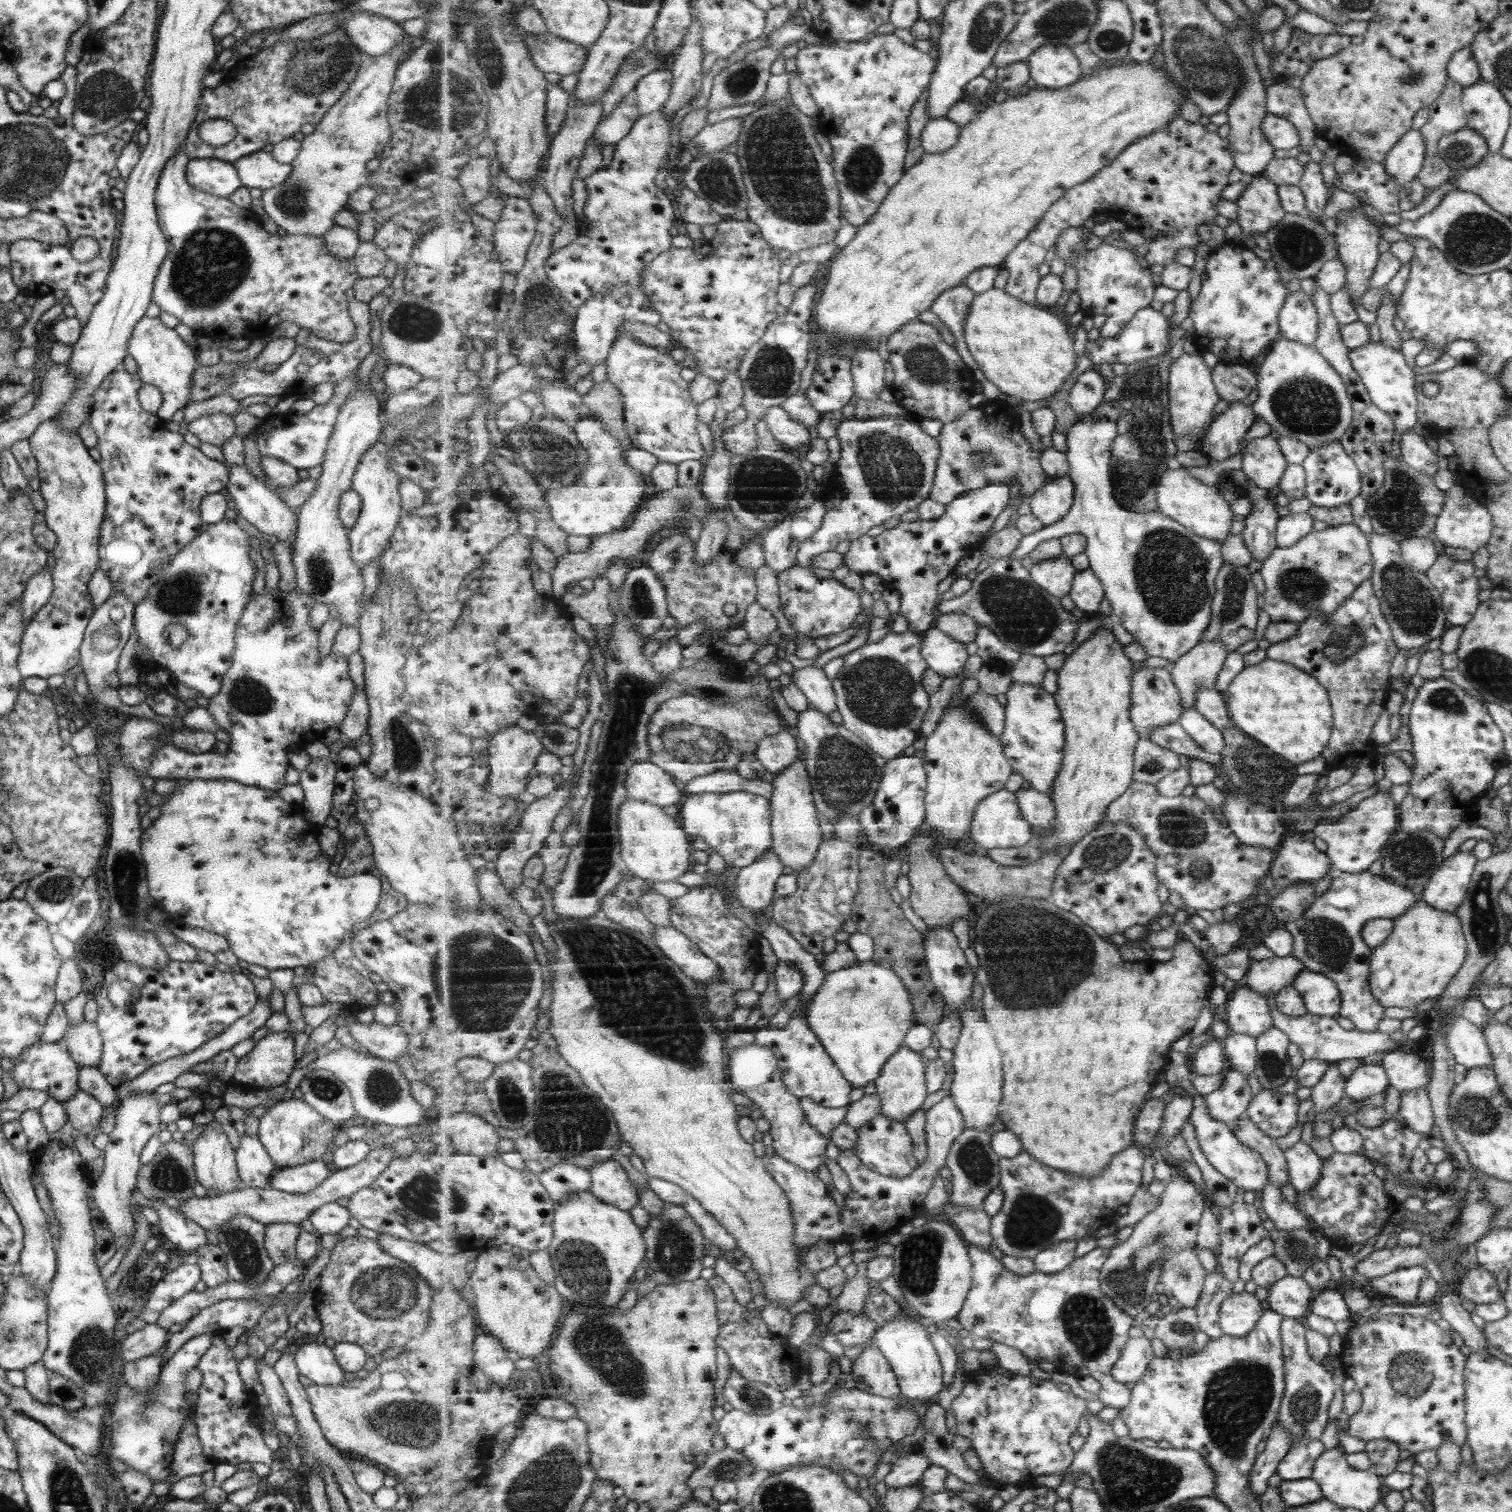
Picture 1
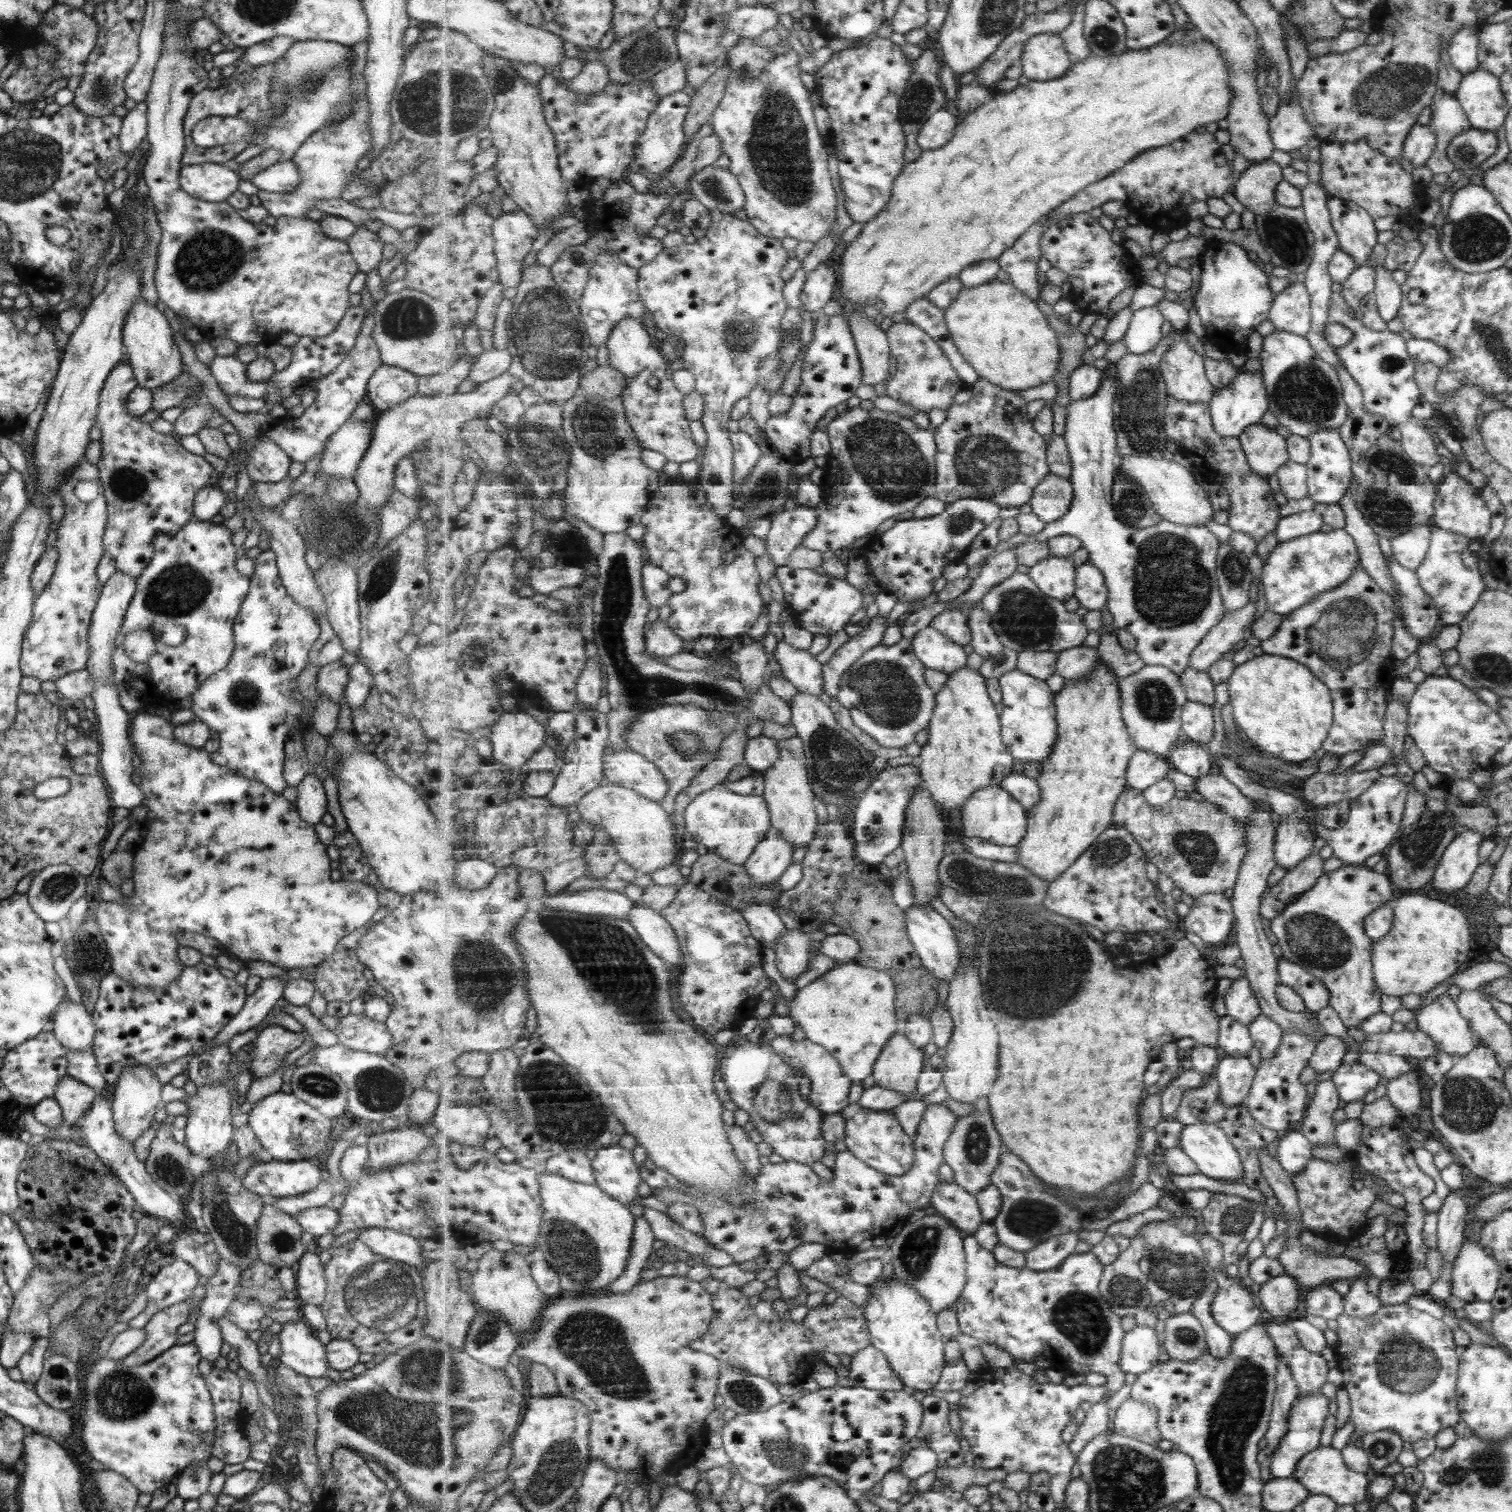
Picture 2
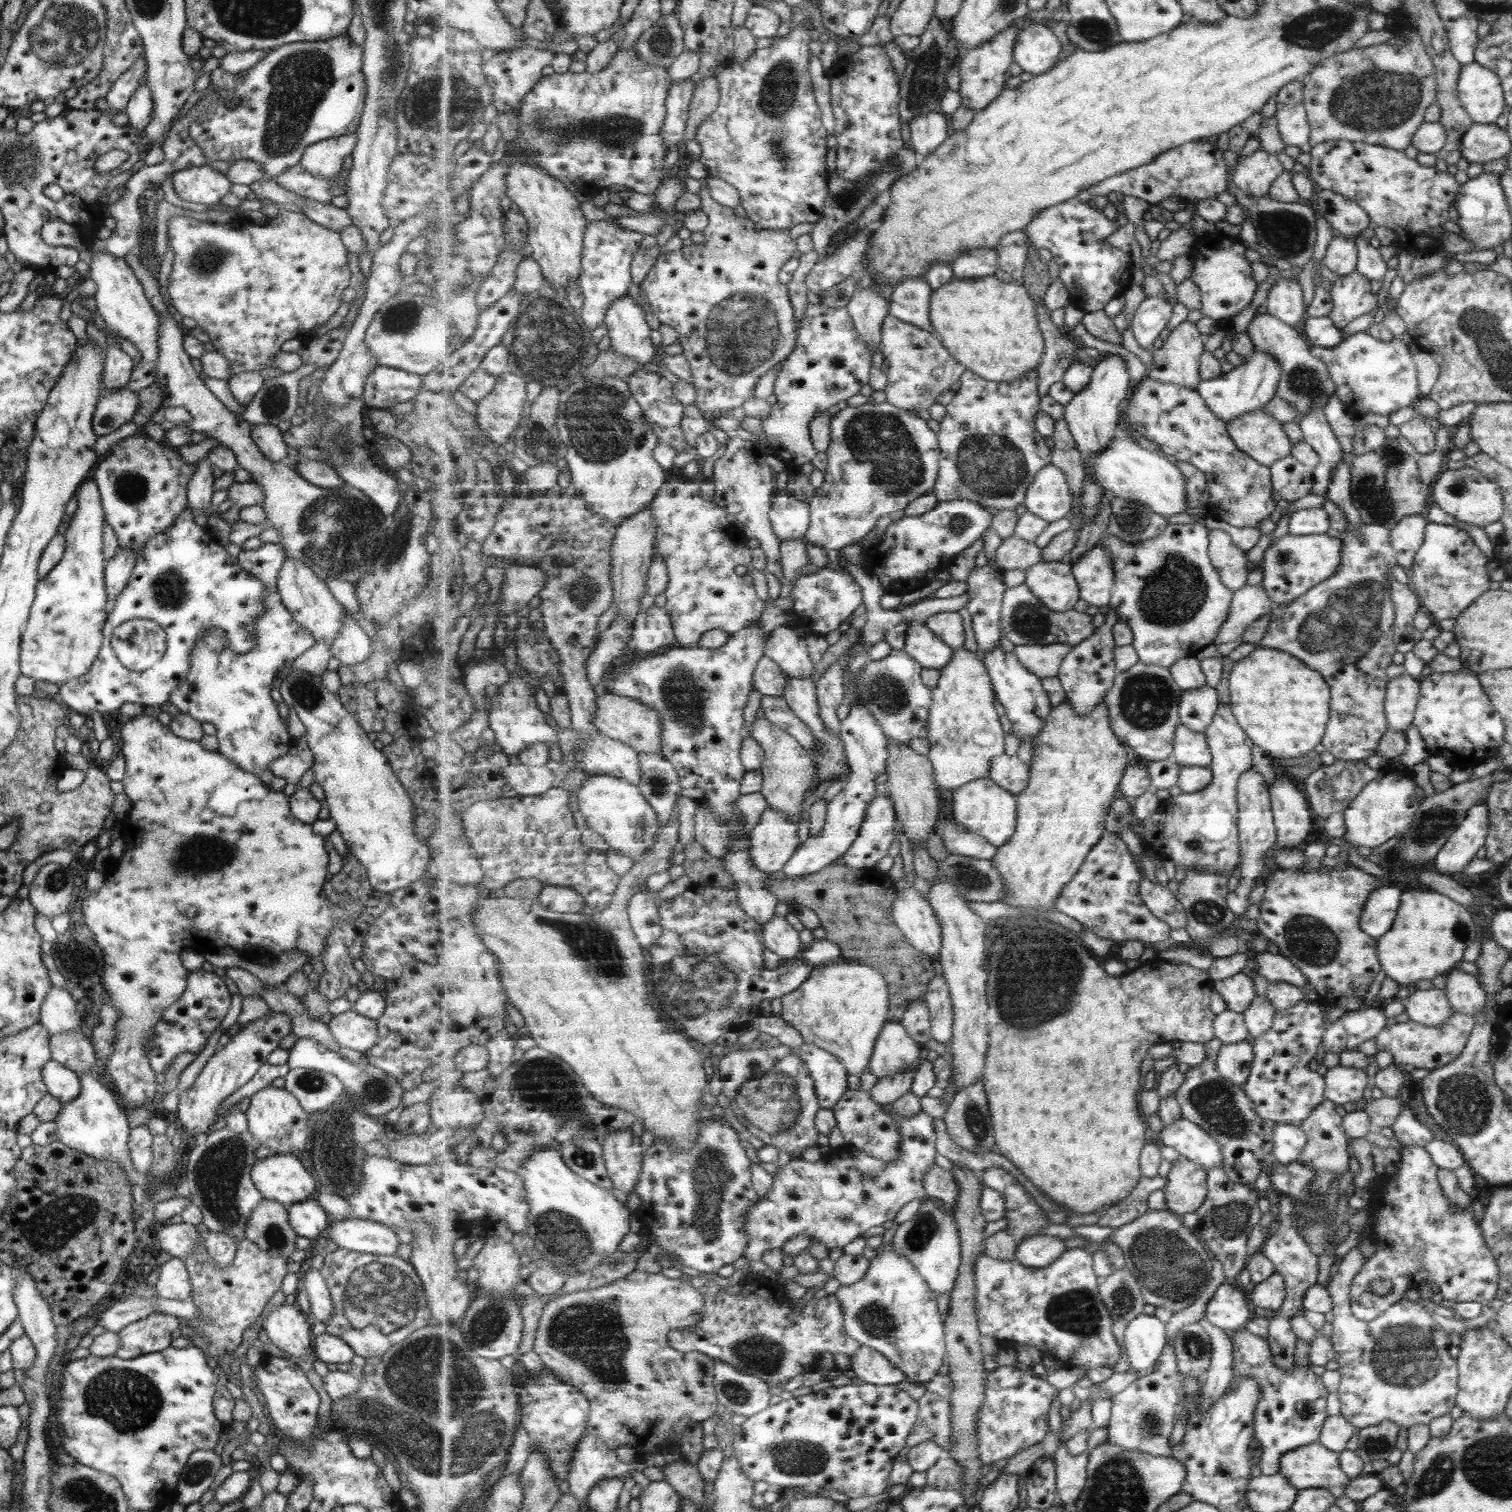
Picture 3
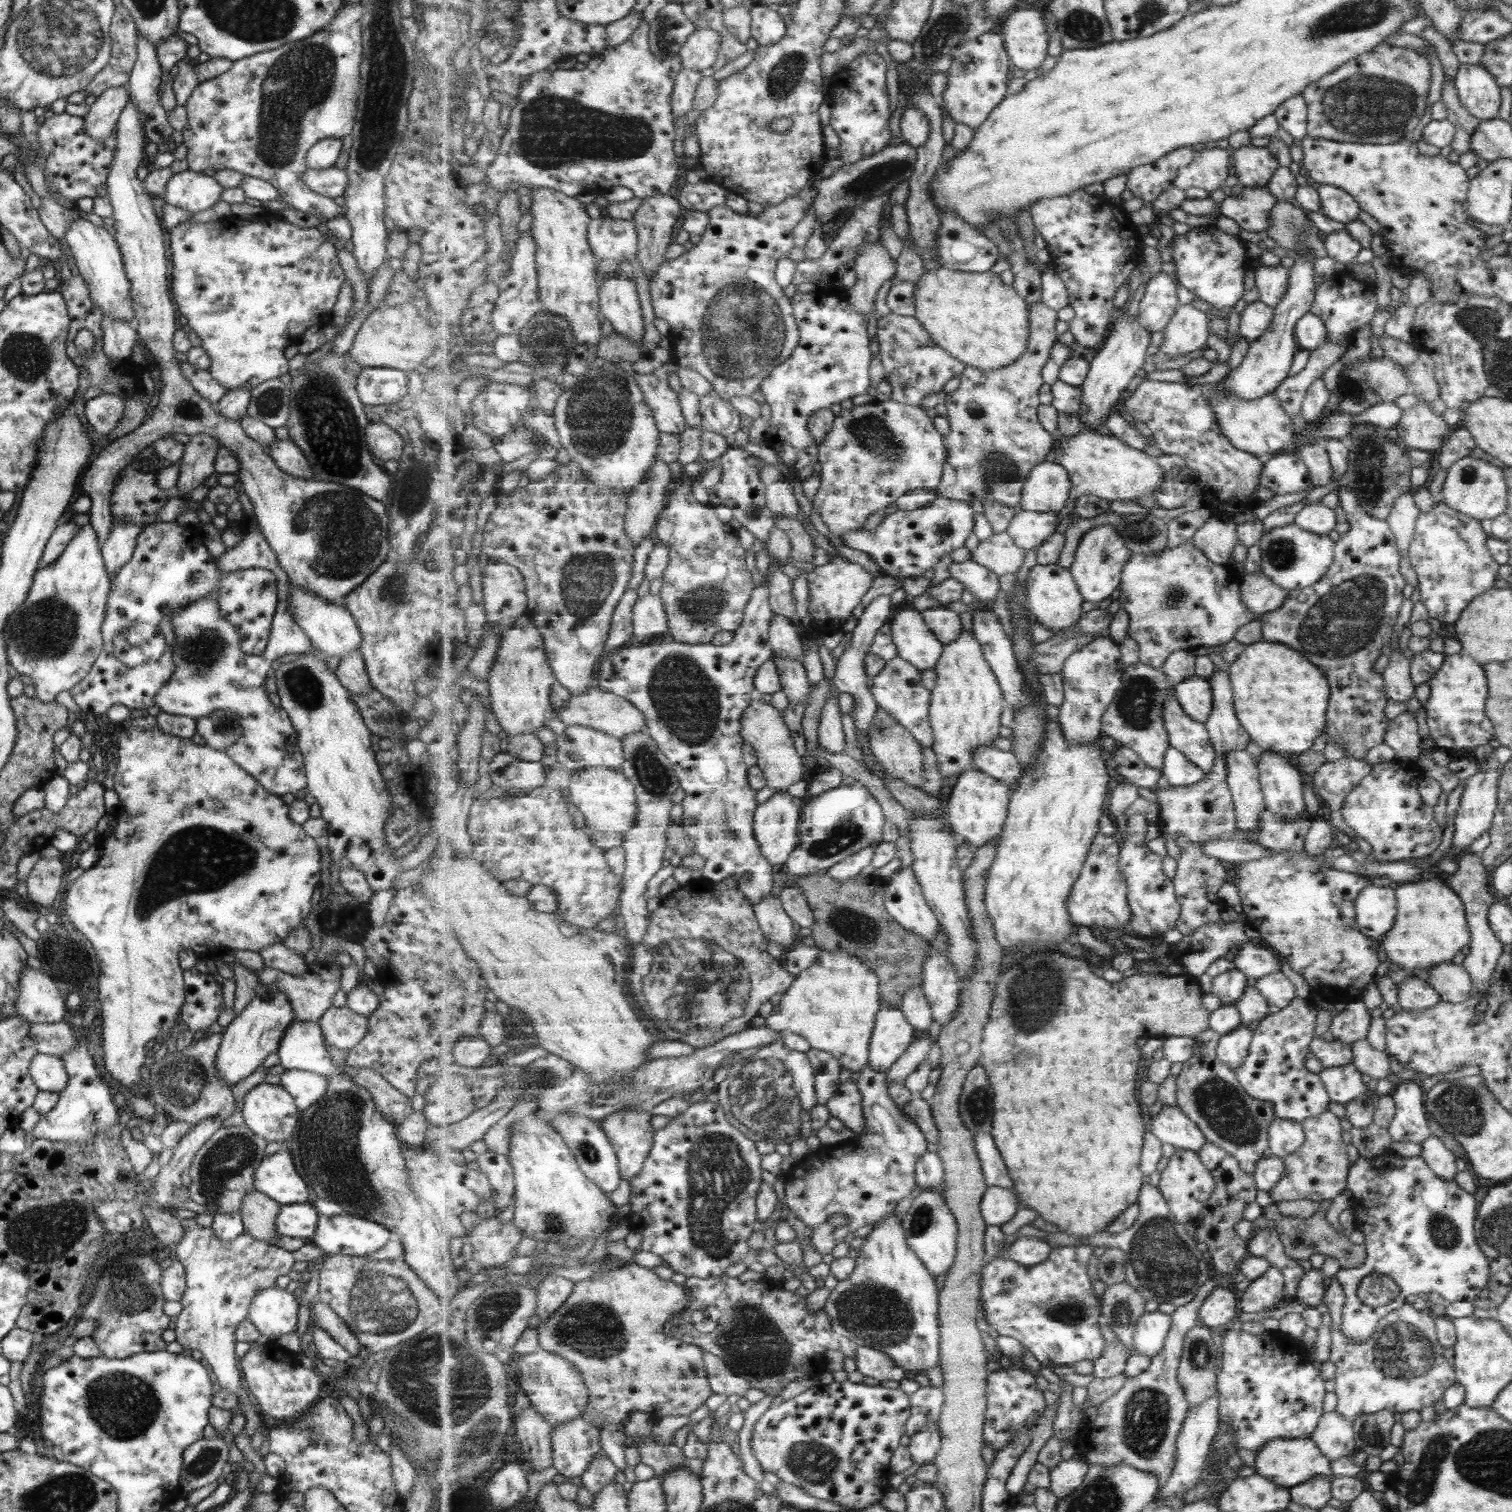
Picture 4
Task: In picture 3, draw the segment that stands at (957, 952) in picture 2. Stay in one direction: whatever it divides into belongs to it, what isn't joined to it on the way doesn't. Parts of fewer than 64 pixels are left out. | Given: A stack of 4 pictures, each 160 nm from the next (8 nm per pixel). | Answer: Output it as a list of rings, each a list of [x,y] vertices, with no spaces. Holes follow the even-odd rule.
[[[914,887],[899,889],[899,893],[900,897],[897,902],[895,902],[893,908],[894,921],[898,923],[903,934],[910,939],[911,944],[913,944],[917,950],[923,951],[933,958],[933,960],[939,962],[943,946],[943,933],[942,923],[939,922],[934,907],[931,906],[928,899],[925,900]]]

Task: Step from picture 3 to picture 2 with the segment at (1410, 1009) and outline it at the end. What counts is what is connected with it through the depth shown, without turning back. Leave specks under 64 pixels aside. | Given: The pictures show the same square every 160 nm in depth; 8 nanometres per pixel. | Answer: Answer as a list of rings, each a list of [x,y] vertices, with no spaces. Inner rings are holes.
[[[1447,993],[1437,996],[1430,1004],[1416,1008],[1413,1013],[1416,1029],[1424,1032],[1435,1043],[1437,1050],[1461,1056],[1473,1048],[1468,1022],[1458,1013],[1456,1004]]]

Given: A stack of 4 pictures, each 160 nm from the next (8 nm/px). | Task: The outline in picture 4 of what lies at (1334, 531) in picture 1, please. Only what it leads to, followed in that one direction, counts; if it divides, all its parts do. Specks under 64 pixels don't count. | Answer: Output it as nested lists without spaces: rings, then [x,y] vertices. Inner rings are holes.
[[[1295,523],[1262,531],[1256,544],[1260,552],[1260,571],[1282,590],[1289,592],[1312,586],[1319,581],[1331,564],[1334,542],[1327,534],[1301,530]]]

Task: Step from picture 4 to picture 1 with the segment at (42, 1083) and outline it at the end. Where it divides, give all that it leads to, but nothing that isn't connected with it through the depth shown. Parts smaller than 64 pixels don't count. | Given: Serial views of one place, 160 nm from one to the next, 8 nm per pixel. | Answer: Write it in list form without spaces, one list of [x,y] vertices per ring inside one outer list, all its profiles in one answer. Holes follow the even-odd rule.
[[[75,1090],[73,1096],[63,1103],[67,1116],[66,1123],[79,1132],[79,1136],[91,1139],[95,1134],[97,1122],[103,1114],[102,1107],[95,1098],[83,1090]]]

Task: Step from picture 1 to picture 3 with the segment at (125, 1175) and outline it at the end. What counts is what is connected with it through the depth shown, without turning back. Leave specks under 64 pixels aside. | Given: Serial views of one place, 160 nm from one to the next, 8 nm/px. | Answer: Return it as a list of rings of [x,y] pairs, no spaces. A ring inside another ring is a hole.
[[[137,716],[137,718],[126,718],[125,720],[129,720],[129,722],[123,724],[119,730],[121,754],[125,763],[124,775],[120,781],[123,786],[122,793],[131,803],[131,810],[124,816],[127,826],[130,828],[121,835],[125,843],[125,850],[123,850],[122,857],[113,860],[111,867],[104,871],[101,886],[95,892],[85,891],[84,898],[80,902],[83,924],[92,934],[104,959],[103,991],[108,996],[110,1004],[118,1012],[114,1026],[114,1041],[107,1057],[105,1072],[111,1077],[115,1093],[117,1092],[116,1098],[123,1112],[142,1108],[142,1105],[151,1102],[157,1093],[155,1091],[157,1084],[155,1083],[155,1072],[149,1067],[148,1048],[144,1045],[144,1039],[148,1030],[160,1019],[160,1014],[180,997],[186,987],[188,970],[183,968],[179,954],[184,949],[189,949],[189,938],[195,938],[195,940],[209,938],[211,944],[215,944],[217,948],[233,948],[236,954],[253,961],[267,955],[277,956],[285,951],[299,951],[310,959],[320,956],[327,933],[337,920],[342,921],[347,918],[357,920],[358,913],[362,909],[362,906],[355,900],[342,900],[337,904],[323,901],[324,896],[321,890],[327,873],[327,853],[323,839],[311,830],[310,824],[291,816],[288,797],[282,792],[267,789],[254,774],[241,770],[227,757],[219,754],[217,750],[207,751],[198,742],[174,736],[167,725],[157,722],[151,716]]]

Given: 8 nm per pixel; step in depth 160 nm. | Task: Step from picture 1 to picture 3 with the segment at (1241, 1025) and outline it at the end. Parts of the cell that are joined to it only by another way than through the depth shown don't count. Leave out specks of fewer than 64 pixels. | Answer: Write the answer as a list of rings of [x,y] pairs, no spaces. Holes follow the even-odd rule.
[[[1243,973],[1233,974],[1223,980],[1216,980],[1214,989],[1225,1000],[1227,1009],[1241,1014],[1257,994],[1251,978]]]

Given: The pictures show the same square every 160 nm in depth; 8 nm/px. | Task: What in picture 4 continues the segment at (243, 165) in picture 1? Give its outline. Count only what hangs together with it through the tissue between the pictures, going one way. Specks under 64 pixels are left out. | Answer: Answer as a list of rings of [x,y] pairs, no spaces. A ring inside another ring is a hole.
[[[334,165],[323,170],[309,169],[303,173],[301,182],[311,192],[327,198],[342,196],[347,187],[347,172]]]

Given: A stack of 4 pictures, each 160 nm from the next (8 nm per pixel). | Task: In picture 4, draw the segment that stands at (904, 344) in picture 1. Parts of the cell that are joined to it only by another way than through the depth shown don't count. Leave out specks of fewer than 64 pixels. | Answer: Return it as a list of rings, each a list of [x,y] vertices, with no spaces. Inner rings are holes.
[[[890,312],[884,317],[879,317],[877,323],[876,337],[879,344],[879,358],[884,367],[884,376],[891,385],[891,398],[895,402],[906,405],[921,406],[921,400],[928,394],[937,394],[943,391],[945,384],[951,378],[959,378],[960,374],[966,369],[966,362],[961,362],[955,358],[950,351],[934,341],[930,331],[926,329],[917,317],[903,316]]]

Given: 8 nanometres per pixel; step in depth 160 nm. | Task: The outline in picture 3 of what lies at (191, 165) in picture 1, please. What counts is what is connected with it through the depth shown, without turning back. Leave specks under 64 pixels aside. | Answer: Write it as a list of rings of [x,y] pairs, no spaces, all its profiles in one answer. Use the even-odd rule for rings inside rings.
[[[208,165],[179,170],[172,174],[172,183],[179,200],[213,207],[218,207],[220,198],[230,192],[230,183],[224,174]]]

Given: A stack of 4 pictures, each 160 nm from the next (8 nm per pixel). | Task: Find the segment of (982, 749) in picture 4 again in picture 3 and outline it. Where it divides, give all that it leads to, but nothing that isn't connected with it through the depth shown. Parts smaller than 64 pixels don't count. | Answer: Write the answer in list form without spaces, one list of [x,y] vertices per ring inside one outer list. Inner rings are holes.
[[[1002,754],[991,761],[990,777],[1014,795],[1022,793],[1030,781],[1030,766],[1017,755]]]

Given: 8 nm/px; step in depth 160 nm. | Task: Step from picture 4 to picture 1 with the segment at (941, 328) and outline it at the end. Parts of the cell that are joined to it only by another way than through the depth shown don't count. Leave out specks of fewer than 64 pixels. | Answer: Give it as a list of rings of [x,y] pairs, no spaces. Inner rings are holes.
[[[993,288],[979,293],[971,303],[964,326],[964,340],[970,354],[977,362],[984,376],[1005,395],[1022,398],[1024,401],[1045,400],[1053,396],[1065,384],[1069,374],[1077,368],[1077,354],[1073,338],[1067,330],[1066,320],[1059,320],[1055,314],[1036,308],[1014,296],[1005,288]]]

